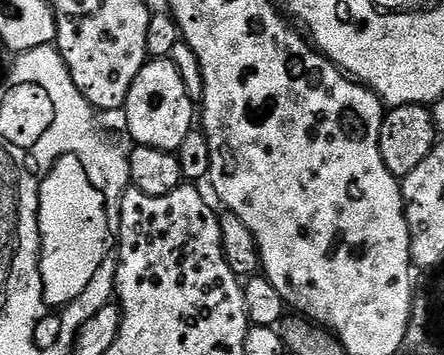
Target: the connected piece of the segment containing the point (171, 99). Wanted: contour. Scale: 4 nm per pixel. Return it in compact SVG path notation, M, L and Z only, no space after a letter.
M146 60L139 75L135 75L135 83L131 83L131 91L127 91L123 116L136 144L177 150L179 143L183 143L195 127L195 102L187 95L187 87L183 87L183 78L173 61Z

